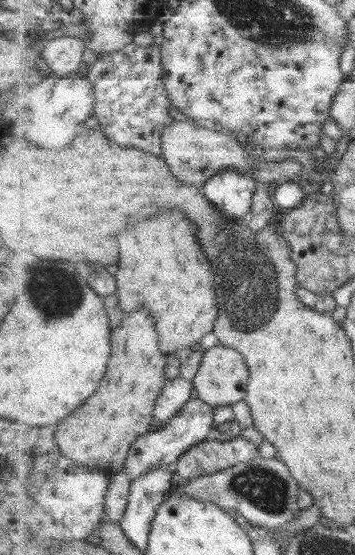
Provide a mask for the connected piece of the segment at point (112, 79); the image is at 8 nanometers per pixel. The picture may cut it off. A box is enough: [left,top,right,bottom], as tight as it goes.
[86,40,175,156]

